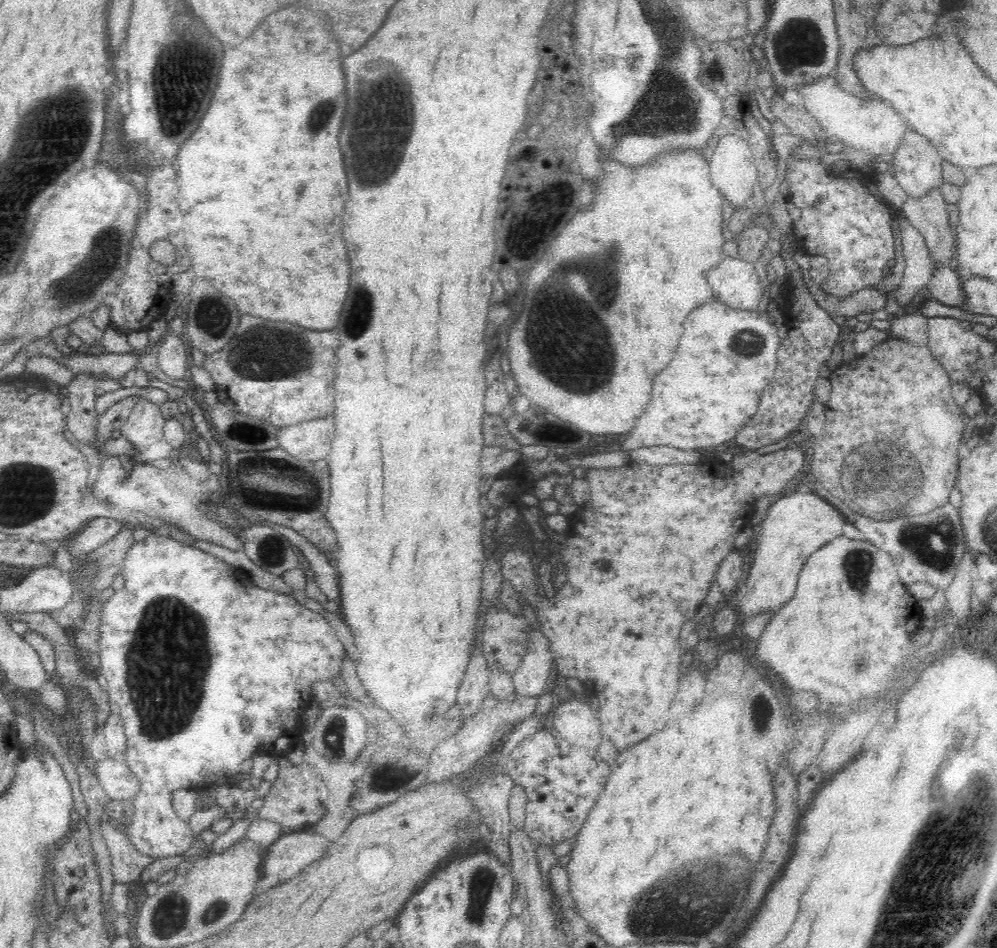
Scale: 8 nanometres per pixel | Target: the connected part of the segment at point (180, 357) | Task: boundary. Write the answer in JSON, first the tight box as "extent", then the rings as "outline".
{"extent":[153,336,191,379],"outline":[[[164,336],[153,355],[158,372],[171,379],[189,379],[191,372],[186,361],[188,353],[184,340],[178,336]]]}

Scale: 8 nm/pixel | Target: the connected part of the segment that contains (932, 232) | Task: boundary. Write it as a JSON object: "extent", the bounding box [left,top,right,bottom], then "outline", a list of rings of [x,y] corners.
{"extent":[902,187,955,270],"outline":[[[938,187],[928,191],[923,197],[907,195],[902,206],[906,219],[924,237],[936,270],[952,265],[955,254],[955,235],[950,229],[946,211],[948,202]]]}

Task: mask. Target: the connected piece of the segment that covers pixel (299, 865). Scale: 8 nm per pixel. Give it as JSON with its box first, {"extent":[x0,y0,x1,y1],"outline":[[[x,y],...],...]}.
{"extent":[261,827,330,882],"outline":[[[310,827],[290,832],[267,848],[261,865],[263,876],[276,874],[278,882],[286,882],[318,860],[330,844]]]}

